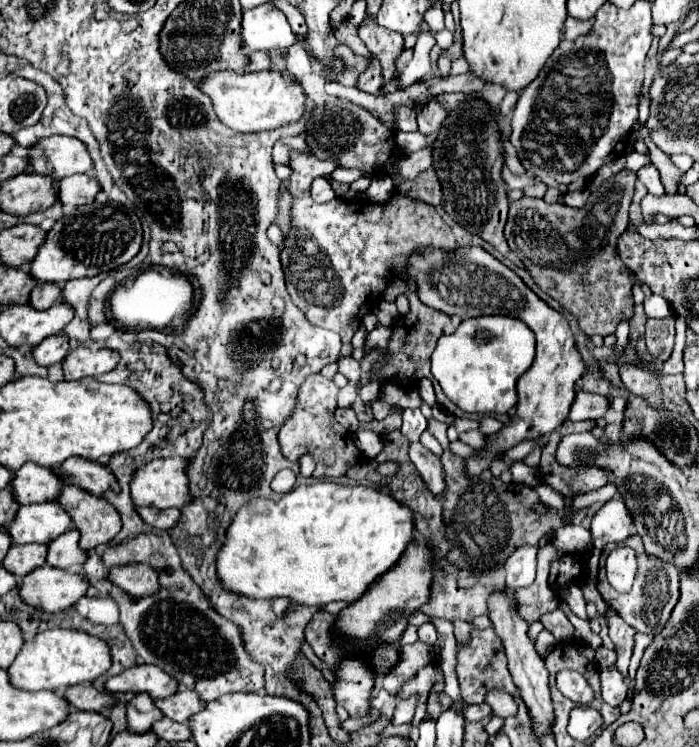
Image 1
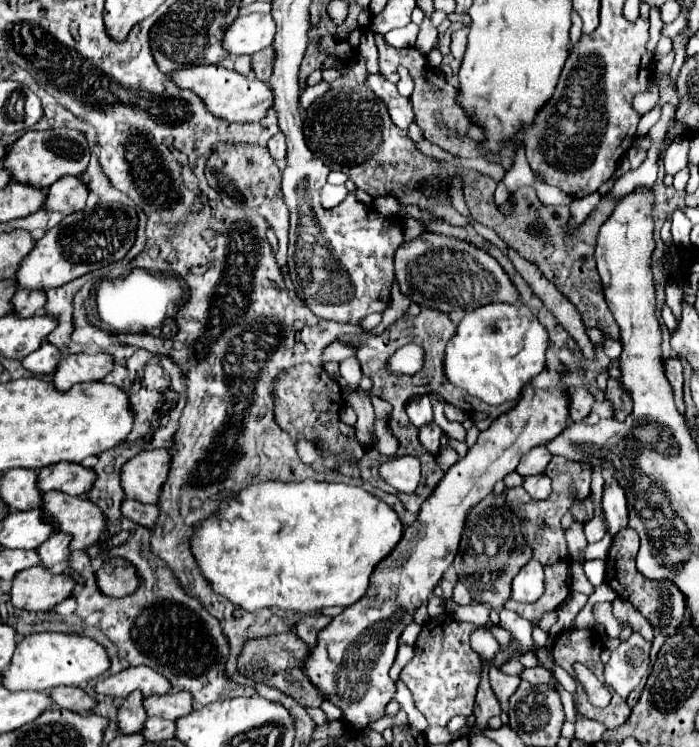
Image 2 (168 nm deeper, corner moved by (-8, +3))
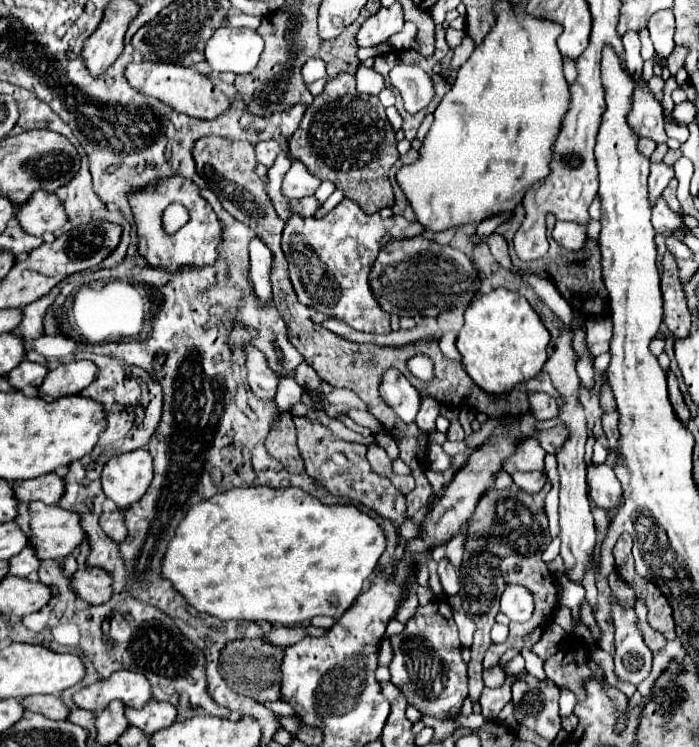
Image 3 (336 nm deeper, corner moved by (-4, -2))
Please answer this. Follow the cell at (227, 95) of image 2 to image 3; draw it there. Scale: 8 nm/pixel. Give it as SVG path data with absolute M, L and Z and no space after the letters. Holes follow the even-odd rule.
M150 60L130 62L124 70L124 76L126 76L128 84L134 90L138 90L140 94L156 98L162 104L170 106L172 110L194 116L194 118L210 120L210 118L216 118L218 114L222 114L230 106L228 96L220 88L216 88L204 74L200 74L192 68L186 68L186 66L168 64L168 62L150 62Z

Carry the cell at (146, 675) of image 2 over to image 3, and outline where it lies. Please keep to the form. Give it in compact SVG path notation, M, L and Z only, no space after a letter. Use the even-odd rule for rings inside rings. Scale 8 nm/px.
M118 670L110 678L98 680L72 696L78 708L90 712L102 712L112 700L120 700L128 708L142 708L150 698L150 682L142 674L126 670Z

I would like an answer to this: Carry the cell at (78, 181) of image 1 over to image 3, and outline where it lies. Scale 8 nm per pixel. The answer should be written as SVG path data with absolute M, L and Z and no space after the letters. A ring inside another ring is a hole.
M40 190L38 194L32 194L26 204L18 206L16 220L26 234L42 236L52 234L56 228L66 224L66 214L56 194L46 194Z

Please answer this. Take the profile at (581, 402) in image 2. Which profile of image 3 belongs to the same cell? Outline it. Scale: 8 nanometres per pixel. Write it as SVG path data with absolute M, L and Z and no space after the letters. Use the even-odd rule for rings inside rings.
M536 392L536 394L530 394L528 400L530 400L530 414L536 420L548 420L558 416L558 404L552 396L544 392Z

